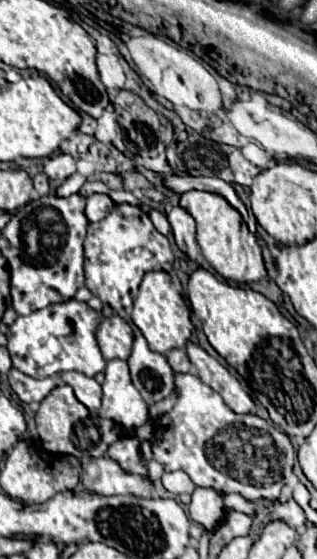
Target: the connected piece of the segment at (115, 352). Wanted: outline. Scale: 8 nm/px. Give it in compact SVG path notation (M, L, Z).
M108 316L96 326L96 342L106 360L128 360L132 344L132 328L120 316Z

